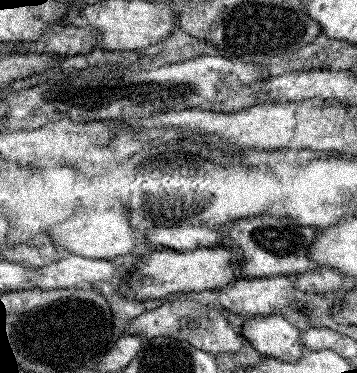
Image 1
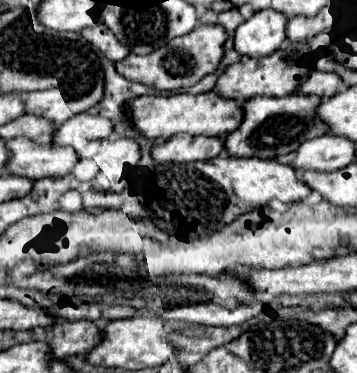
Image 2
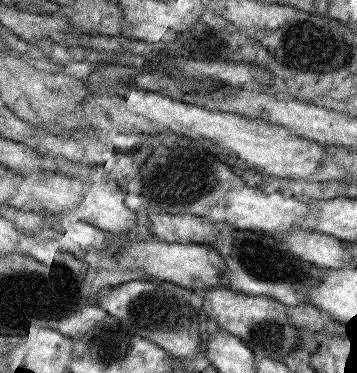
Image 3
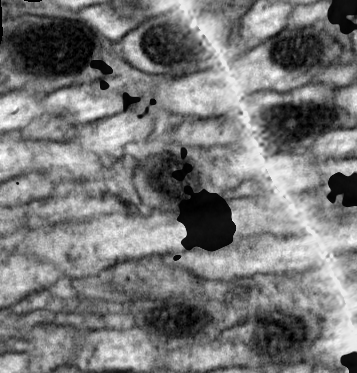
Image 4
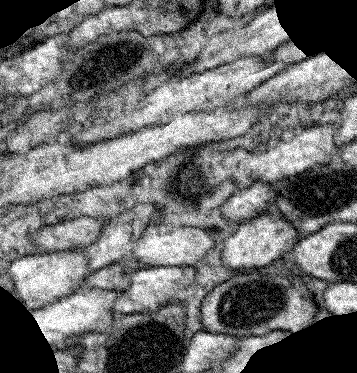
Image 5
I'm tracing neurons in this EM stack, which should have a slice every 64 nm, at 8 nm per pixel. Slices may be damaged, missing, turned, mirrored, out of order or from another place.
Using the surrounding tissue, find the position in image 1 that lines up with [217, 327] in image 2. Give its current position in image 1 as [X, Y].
[194, 55]

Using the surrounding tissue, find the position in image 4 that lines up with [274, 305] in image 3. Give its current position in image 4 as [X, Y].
[292, 83]

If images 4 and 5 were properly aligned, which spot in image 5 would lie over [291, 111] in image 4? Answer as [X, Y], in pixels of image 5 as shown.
[325, 206]

